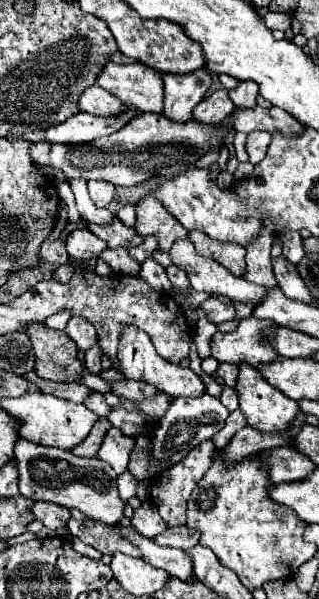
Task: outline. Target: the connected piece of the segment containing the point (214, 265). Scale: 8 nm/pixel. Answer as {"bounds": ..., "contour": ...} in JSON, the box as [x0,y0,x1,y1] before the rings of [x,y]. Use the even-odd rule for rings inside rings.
{"bounds":[170,238,268,306],"contour":[[[186,238],[186,240],[178,240],[178,242],[170,248],[170,256],[172,256],[172,262],[188,274],[188,278],[190,278],[194,290],[202,290],[202,292],[208,292],[208,294],[220,294],[220,296],[230,298],[232,302],[244,302],[244,304],[248,302],[248,304],[252,304],[252,306],[258,306],[258,304],[266,298],[266,294],[268,294],[268,290],[266,290],[264,286],[252,284],[252,282],[248,282],[248,280],[244,280],[244,278],[236,278],[236,276],[232,276],[232,272],[228,272],[228,270],[226,270],[224,266],[220,266],[218,262],[196,254],[194,244],[192,244],[188,238]]]}

